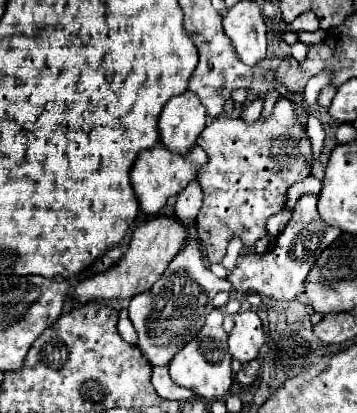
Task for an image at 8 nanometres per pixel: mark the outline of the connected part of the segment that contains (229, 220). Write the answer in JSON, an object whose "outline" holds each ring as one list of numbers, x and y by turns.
{"outline":[[282,96,270,114,270,118,258,118,254,124,246,124,240,116,218,116,212,120,204,132,198,136,196,142,200,148,206,150,208,154,208,164,202,166,198,172,198,182,204,192,204,204,200,208,196,218,196,230,198,240,202,244,202,250,210,262,222,262,226,254,226,246,230,238,238,236,244,242,246,250,252,250,256,240,266,236,266,220,272,214,278,214,284,204,286,204,286,192,292,184,304,180,306,176,312,174,314,166,314,156,312,156,312,144,306,134,304,124,298,120,292,102]]}

